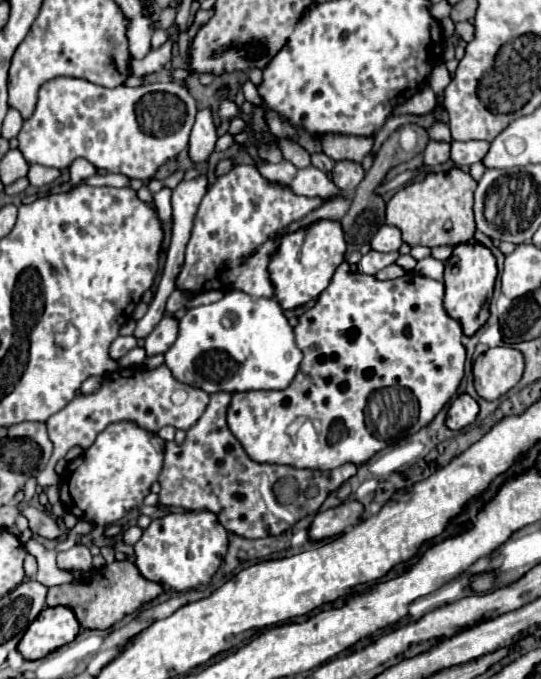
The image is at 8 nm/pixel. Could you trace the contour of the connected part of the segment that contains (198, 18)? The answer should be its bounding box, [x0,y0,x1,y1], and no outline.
[190,10,212,34]

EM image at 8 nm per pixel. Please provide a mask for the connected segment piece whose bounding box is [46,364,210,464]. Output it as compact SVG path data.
M164 364L156 370L146 368L142 370L126 368L122 372L116 370L104 378L98 392L90 396L76 394L70 404L66 404L58 414L48 418L46 422L48 436L54 442L54 454L50 458L50 464L56 464L60 458L64 458L66 452L72 448L72 444L90 446L96 440L96 436L112 422L134 420L138 422L138 426L150 432L158 432L162 426L188 430L202 416L202 412L208 406L208 400L210 396L204 390L180 384Z

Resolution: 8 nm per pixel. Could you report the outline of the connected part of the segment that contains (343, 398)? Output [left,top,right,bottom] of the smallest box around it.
[228,262,466,470]

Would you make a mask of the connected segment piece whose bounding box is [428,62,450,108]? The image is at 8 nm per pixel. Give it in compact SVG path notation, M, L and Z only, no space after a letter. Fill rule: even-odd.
M444 62L436 64L434 70L428 76L428 84L432 86L432 90L434 90L436 98L438 98L438 108L440 108L440 100L442 100L442 90L448 86L448 82L450 82L450 74L446 70L446 64Z

